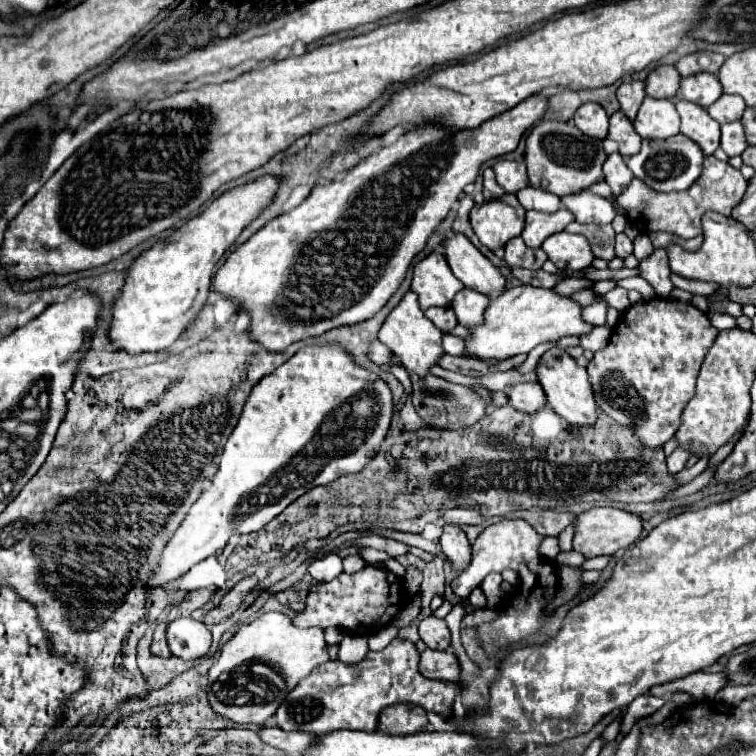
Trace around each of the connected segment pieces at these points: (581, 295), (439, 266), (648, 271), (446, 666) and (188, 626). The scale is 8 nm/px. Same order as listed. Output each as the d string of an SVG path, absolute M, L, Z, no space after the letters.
M584 289L576 292L571 295L571 298L579 303L582 307L593 305L593 303L600 301L600 299L597 299L597 297L595 297L595 293L593 293L592 289Z
M439 251L429 253L413 267L411 291L419 295L421 309L451 305L455 293L463 289L463 283L451 273L445 255Z
M657 249L653 257L647 257L639 263L641 277L651 283L659 297L669 297L669 261L663 249Z
M425 649L421 653L419 661L419 671L427 679L437 679L437 681L457 681L459 679L459 661L453 653L449 651L431 651Z
M193 617L171 621L165 629L165 637L171 653L183 661L195 661L203 657L211 647L211 631L203 621Z

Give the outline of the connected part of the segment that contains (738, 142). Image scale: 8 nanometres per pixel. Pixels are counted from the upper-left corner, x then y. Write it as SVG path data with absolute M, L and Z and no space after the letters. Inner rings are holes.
M741 121L721 125L721 147L729 157L741 155L749 147Z

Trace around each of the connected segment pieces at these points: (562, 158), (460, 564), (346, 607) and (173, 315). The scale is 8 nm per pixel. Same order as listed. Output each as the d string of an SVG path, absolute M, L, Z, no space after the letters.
M545 119L533 127L525 141L525 165L529 185L549 191L557 197L565 197L571 193L579 193L593 183L603 179L601 167L607 159L603 151L601 139L583 135L573 123L559 123L553 119Z
M443 525L441 533L441 551L447 555L447 559L453 563L455 569L465 569L469 565L469 553L471 545L467 541L467 535L457 525Z
M363 567L357 573L341 573L329 583L315 583L309 587L305 609L295 615L291 621L295 627L339 627L343 631L355 631L359 627L369 629L371 633L379 631L381 627L389 625L397 611L407 603L403 579L391 573L385 567Z
M269 175L235 187L217 197L201 215L189 219L171 233L163 241L163 247L161 241L157 241L143 251L127 269L125 285L113 299L113 321L107 331L113 349L129 355L169 349L205 305L211 289L213 265L217 265L243 227L273 201L277 187L279 179Z

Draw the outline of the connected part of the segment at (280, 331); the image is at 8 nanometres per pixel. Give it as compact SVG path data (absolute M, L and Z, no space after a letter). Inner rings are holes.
M533 95L473 131L447 131L423 125L401 135L397 143L369 155L341 181L313 187L303 203L251 235L215 273L213 291L239 301L239 309L251 319L247 327L251 341L273 353L285 351L291 343L319 337L329 329L371 319L397 291L413 257L425 247L429 235L463 193L463 187L475 181L481 163L511 153L525 129L545 113L545 101L545 97Z

